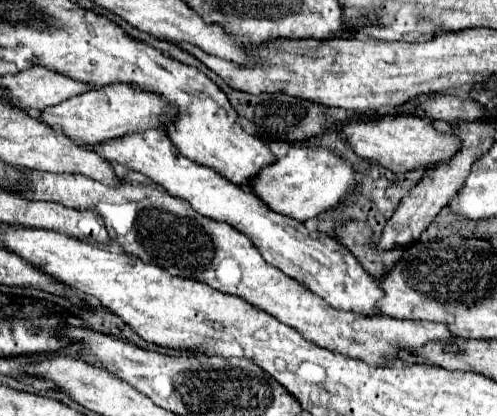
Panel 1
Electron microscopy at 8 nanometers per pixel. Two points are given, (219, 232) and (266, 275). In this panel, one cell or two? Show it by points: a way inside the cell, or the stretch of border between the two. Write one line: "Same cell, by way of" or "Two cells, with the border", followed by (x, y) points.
Same cell, by way of (238, 254)

